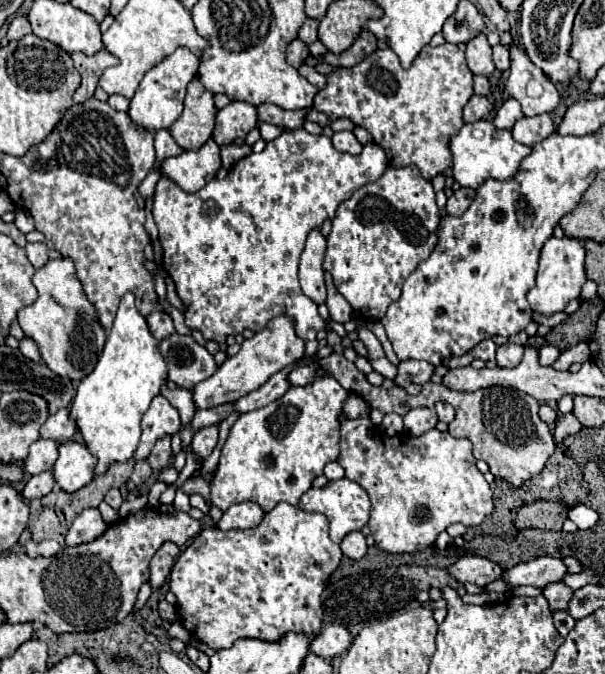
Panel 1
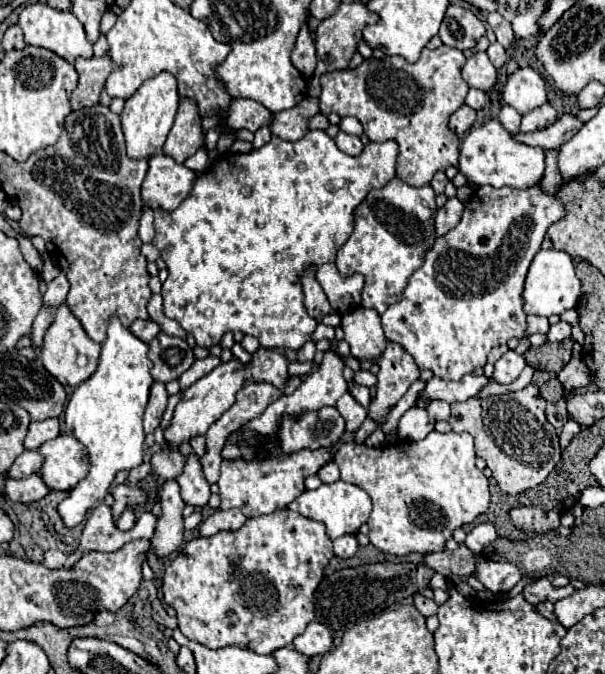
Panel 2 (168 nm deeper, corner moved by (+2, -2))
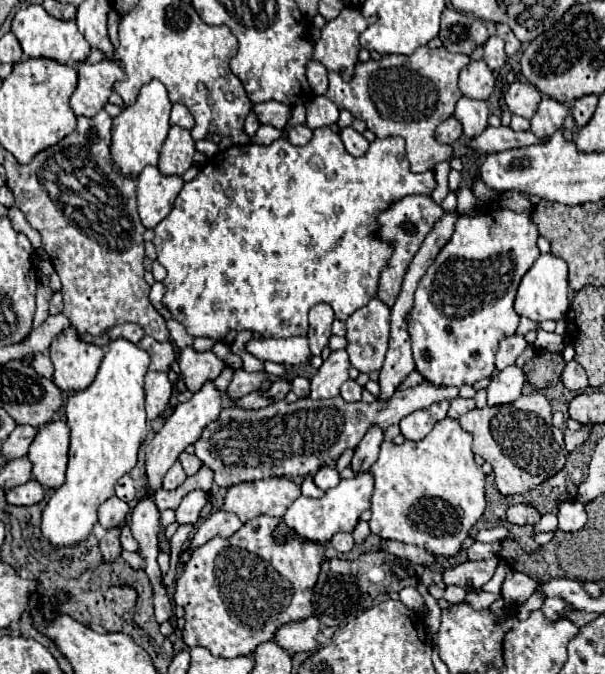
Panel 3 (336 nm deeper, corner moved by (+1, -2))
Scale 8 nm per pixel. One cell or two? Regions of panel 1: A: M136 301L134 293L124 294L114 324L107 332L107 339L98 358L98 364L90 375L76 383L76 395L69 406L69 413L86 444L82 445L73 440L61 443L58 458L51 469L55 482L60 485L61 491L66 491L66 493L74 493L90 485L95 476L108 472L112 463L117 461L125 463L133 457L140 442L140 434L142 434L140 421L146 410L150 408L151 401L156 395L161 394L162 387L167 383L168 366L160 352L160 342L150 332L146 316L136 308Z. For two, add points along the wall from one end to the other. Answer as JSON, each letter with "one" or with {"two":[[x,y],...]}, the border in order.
{"A":{"two":[[85,444],[96,458],[95,475]]}}

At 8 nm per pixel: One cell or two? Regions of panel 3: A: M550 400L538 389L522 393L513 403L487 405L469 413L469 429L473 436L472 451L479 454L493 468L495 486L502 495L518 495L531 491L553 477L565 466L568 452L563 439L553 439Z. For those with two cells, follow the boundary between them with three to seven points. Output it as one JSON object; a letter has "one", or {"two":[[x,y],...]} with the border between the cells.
{"A":"one"}

